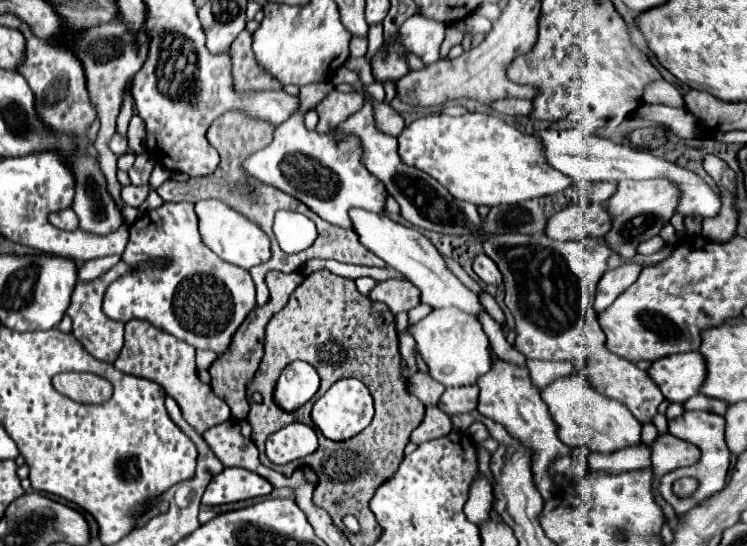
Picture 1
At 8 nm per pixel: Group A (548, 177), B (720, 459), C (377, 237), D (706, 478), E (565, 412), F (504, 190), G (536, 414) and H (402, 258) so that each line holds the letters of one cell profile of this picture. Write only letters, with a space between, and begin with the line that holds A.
A F
B D
C H
E
G

